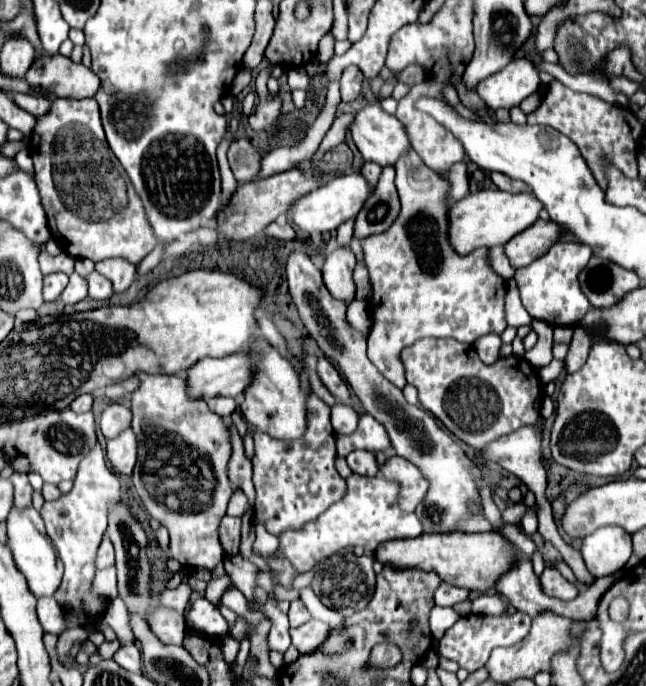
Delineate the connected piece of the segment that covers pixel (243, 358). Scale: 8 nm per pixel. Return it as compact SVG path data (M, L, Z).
M233 353L221 359L199 359L187 371L191 399L211 399L219 395L241 397L251 383L253 361L245 353Z

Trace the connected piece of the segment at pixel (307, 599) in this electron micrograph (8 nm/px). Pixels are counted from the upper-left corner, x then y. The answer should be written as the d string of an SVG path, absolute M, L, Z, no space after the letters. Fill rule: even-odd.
M311 587L301 589L301 601L307 605L307 609L313 613L313 617L317 617L317 619L321 619L321 621L327 621L327 623L333 625L333 627L339 627L341 615L337 615L337 613L331 611L331 609L327 609L327 607L319 601L319 597L313 593Z

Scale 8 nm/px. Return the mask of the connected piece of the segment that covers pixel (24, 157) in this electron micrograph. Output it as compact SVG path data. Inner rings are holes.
M23 149L23 151L19 151L17 153L17 165L27 173L27 175L31 175L33 177L33 161L31 161L31 155L29 155L29 151L27 149Z

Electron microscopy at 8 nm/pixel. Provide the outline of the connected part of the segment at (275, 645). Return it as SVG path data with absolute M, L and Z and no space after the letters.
M265 603L263 613L273 621L273 627L271 627L271 633L269 633L269 649L285 653L289 649L289 645L291 645L287 615L281 613L275 603Z

